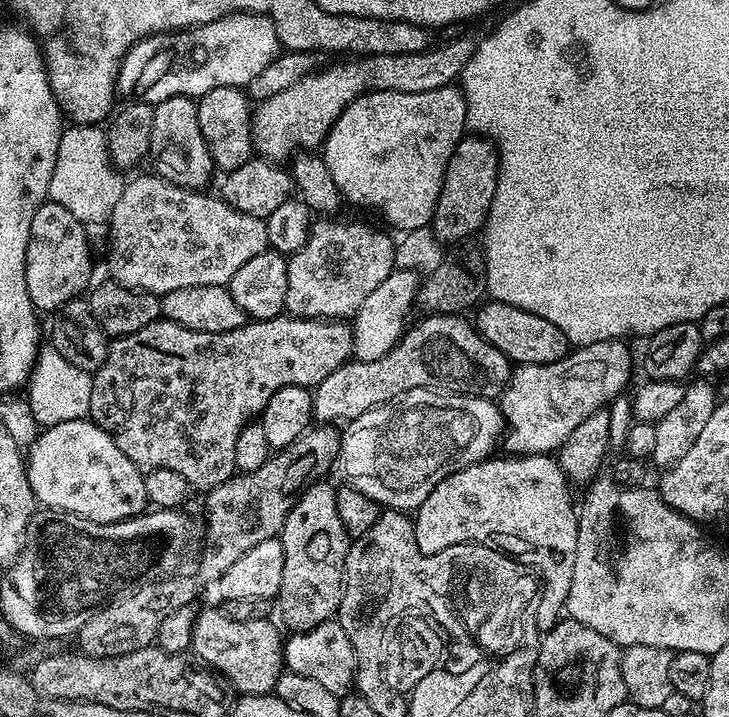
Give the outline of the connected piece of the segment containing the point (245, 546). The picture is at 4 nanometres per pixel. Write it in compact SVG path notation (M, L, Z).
M312 426L308 431L302 433L297 440L286 447L279 449L275 454L269 456L268 460L262 465L258 466L258 470L253 472L241 472L233 474L229 480L222 482L217 488L211 489L207 493L208 496L208 549L204 552L204 557L200 560L200 569L197 570L196 576L180 576L181 574L173 574L167 578L161 578L151 582L145 582L135 590L123 595L119 600L115 600L110 606L106 606L98 614L94 614L94 618L90 618L90 622L86 622L86 626L82 626L78 633L78 641L80 640L79 651L86 656L121 656L122 654L134 654L134 650L142 650L143 648L151 648L156 644L156 631L158 626L162 626L162 622L166 619L166 614L174 614L174 610L178 610L182 606L192 604L195 601L195 596L203 590L204 584L215 585L222 574L226 574L226 570L230 570L230 566L234 566L234 562L238 562L238 558L242 558L242 554L246 554L246 550L254 550L254 546L258 546L258 542L266 542L267 540L275 540L280 535L282 526L286 522L286 514L290 514L293 504L296 503L296 497L304 491L309 482L319 481L327 474L331 468L339 461L340 445L339 445L339 431L332 426Z

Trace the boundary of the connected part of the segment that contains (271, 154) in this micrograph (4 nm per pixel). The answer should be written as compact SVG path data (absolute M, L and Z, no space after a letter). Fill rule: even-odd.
M474 30L420 53L365 56L343 61L344 64L321 67L289 89L255 105L252 114L253 149L265 160L284 162L301 149L319 149L345 106L367 91L425 93L426 90L447 88L457 81L483 37L483 31Z

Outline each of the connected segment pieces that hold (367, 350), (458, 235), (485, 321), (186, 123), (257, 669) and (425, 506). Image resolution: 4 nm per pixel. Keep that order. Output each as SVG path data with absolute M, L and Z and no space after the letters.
M395 269L386 280L381 283L362 302L356 315L352 318L352 353L360 361L377 361L387 354L403 336L408 322L410 308L417 303L419 275L413 270Z
M479 134L465 135L458 142L454 154L450 154L450 162L446 166L442 190L438 193L438 202L430 225L439 241L448 246L456 244L475 232L477 235L488 223L488 211L494 202L499 162L500 155L496 153L495 144Z
M489 299L487 303L481 303L475 309L475 312L477 311L476 316L474 315L476 328L482 334L482 338L486 338L486 342L502 350L502 354L506 354L513 365L549 364L558 362L568 355L570 345L566 334L562 334L562 330L558 330L554 322L546 322L546 318L538 318L538 314L530 314L526 310L494 299Z
M191 96L166 98L166 102L155 105L154 122L150 133L150 161L155 175L183 188L207 189L208 179L214 173L210 150L202 129L198 127L198 106Z
M219 607L208 608L205 612L197 611L192 631L191 655L196 655L195 659L201 665L219 674L233 689L236 687L237 693L246 696L266 696L275 693L276 683L286 671L285 637L280 636L281 629L276 629L272 623L271 619L234 622L234 618L230 618Z
M504 454L501 457L501 460L489 458L466 466L450 474L445 480L438 482L434 490L430 490L426 502L422 502L414 512L418 550L429 556L455 544L487 544L488 547L515 558L529 569L537 568L532 570L538 573L542 587L536 602L536 626L541 633L549 632L562 619L561 613L565 611L570 594L570 578L574 578L574 554L578 550L578 512L574 507L574 500L572 504L568 497L568 478L555 455Z

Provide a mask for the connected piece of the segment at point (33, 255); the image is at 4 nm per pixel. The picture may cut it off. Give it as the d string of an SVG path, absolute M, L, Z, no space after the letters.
M51 202L38 206L34 222L30 222L30 242L26 246L26 290L30 290L32 305L41 313L55 313L66 302L89 291L93 280L88 232L86 225L74 218L70 210Z

